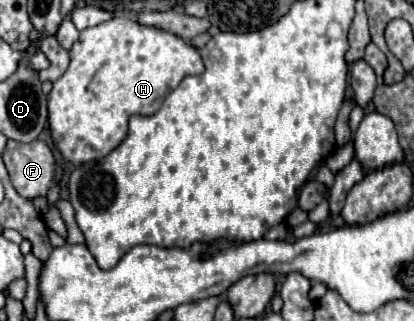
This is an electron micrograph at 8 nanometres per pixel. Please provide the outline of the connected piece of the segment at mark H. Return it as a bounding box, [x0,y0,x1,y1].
[48,17,204,165]

